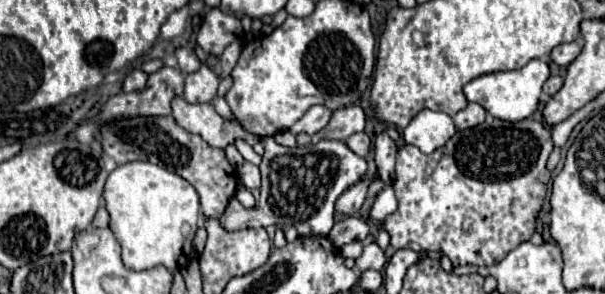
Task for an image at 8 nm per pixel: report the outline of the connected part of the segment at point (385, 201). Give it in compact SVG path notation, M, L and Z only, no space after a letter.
M383 187L383 191L375 197L375 203L371 207L371 219L383 221L389 217L393 211L397 211L397 197L393 187Z

